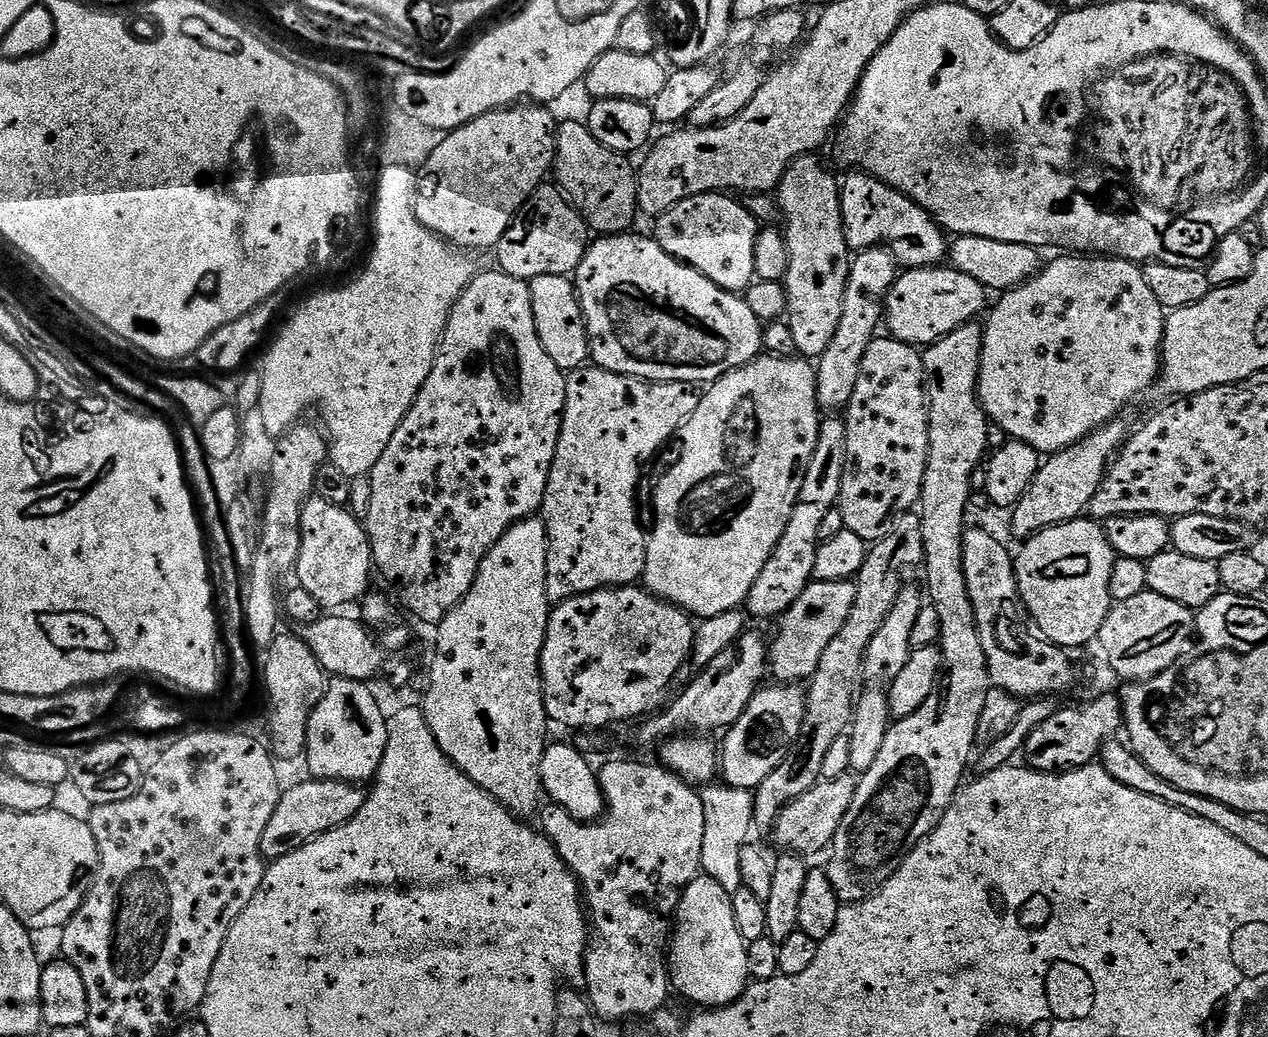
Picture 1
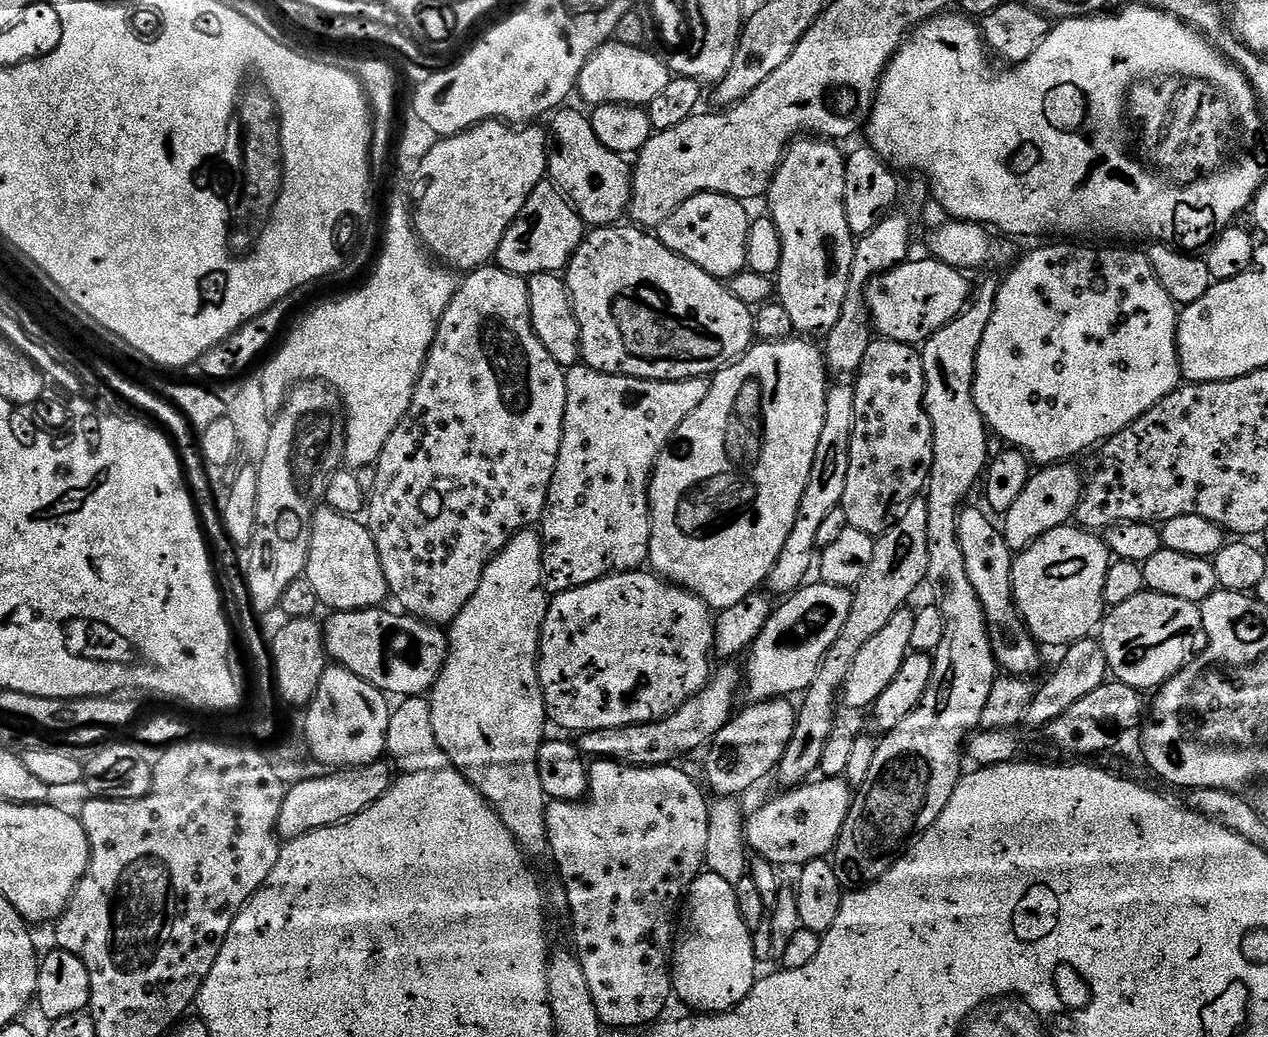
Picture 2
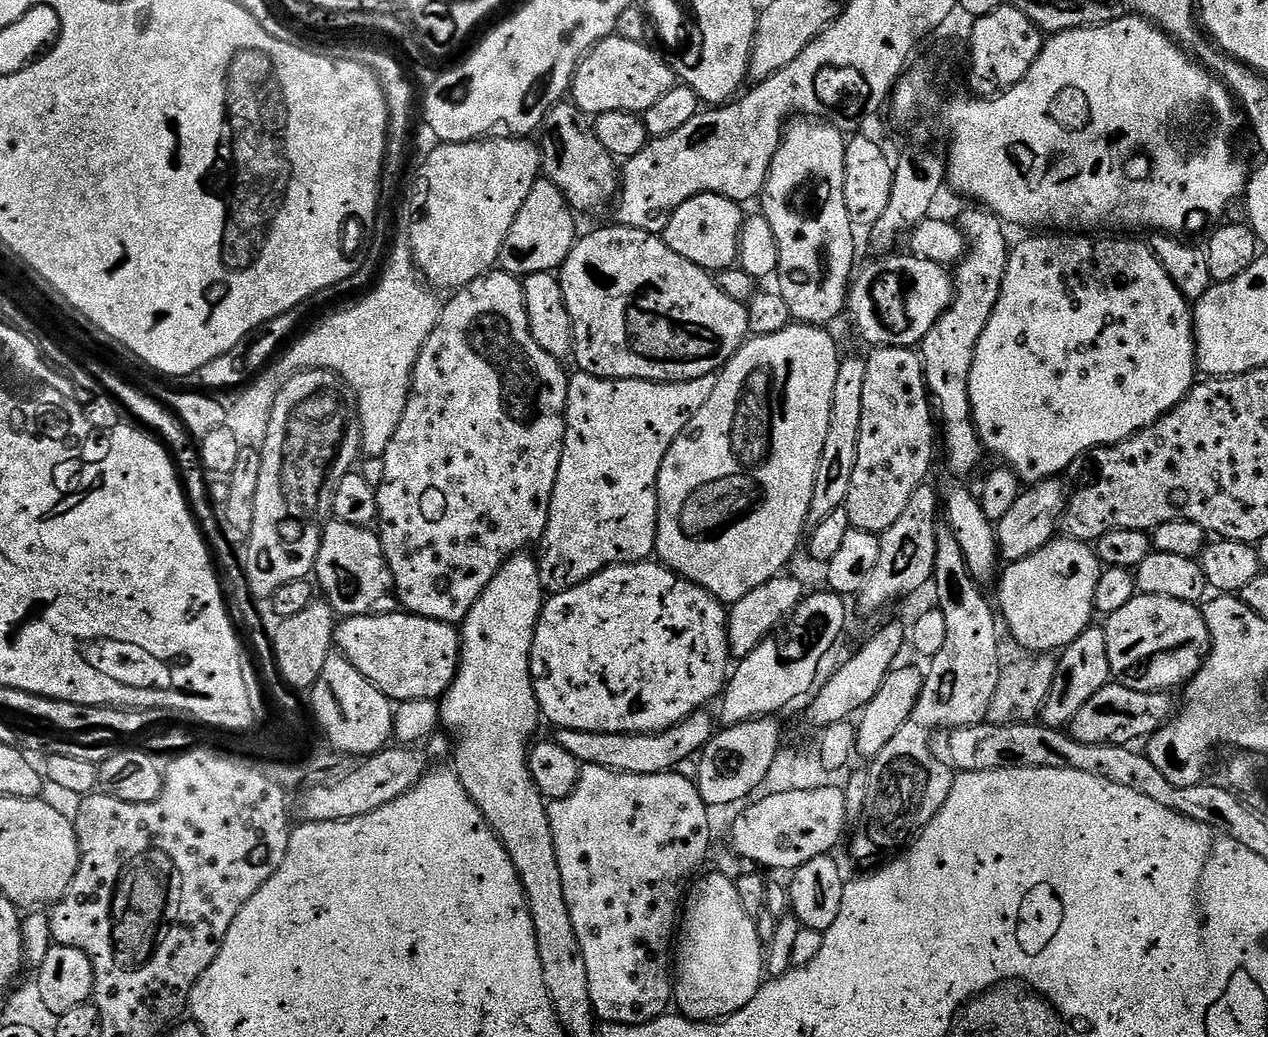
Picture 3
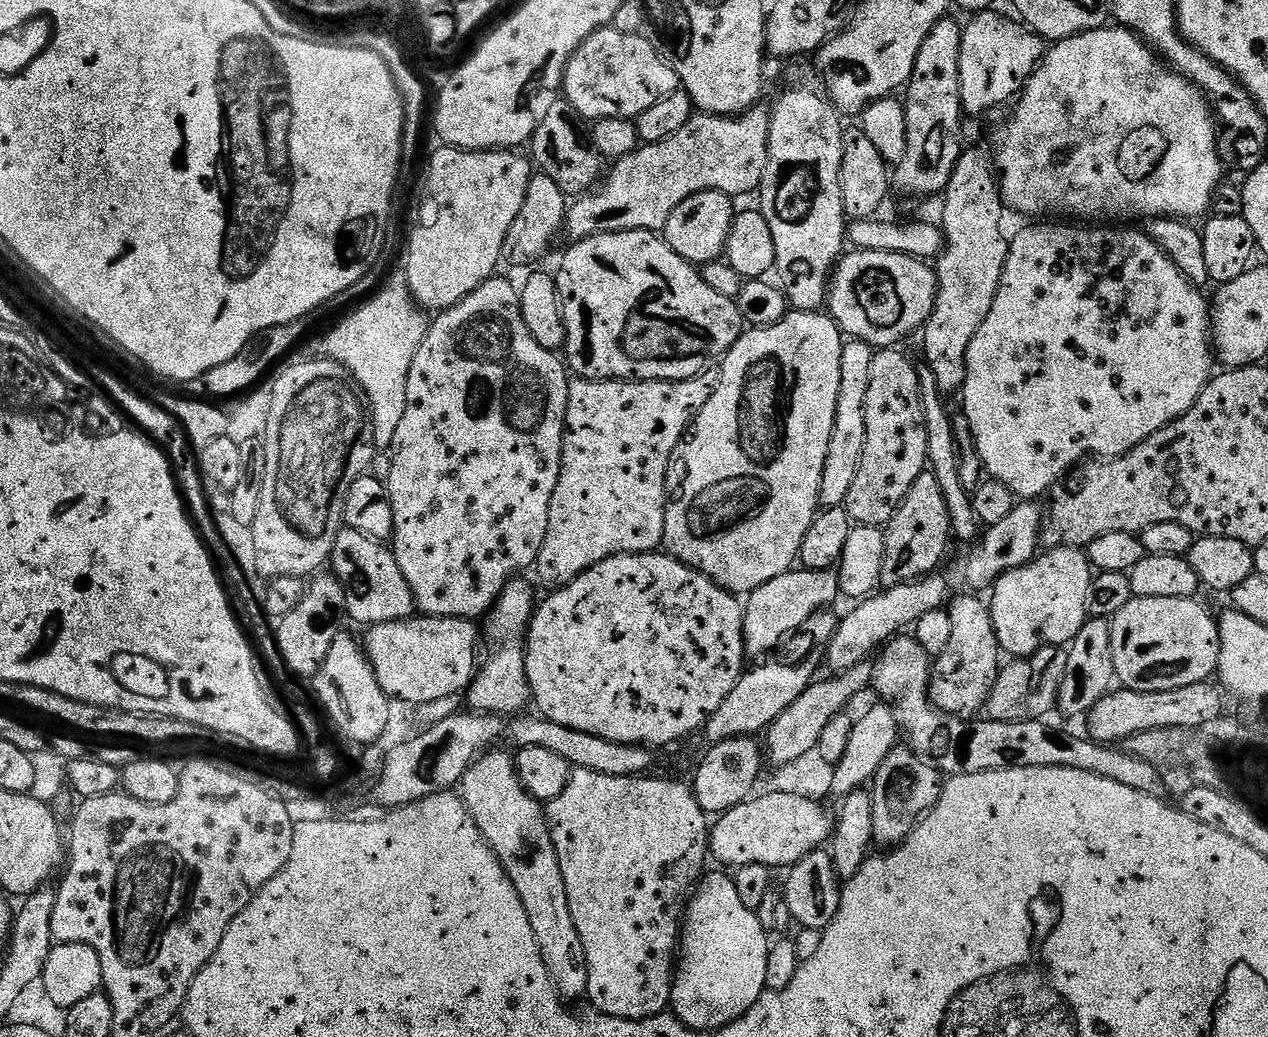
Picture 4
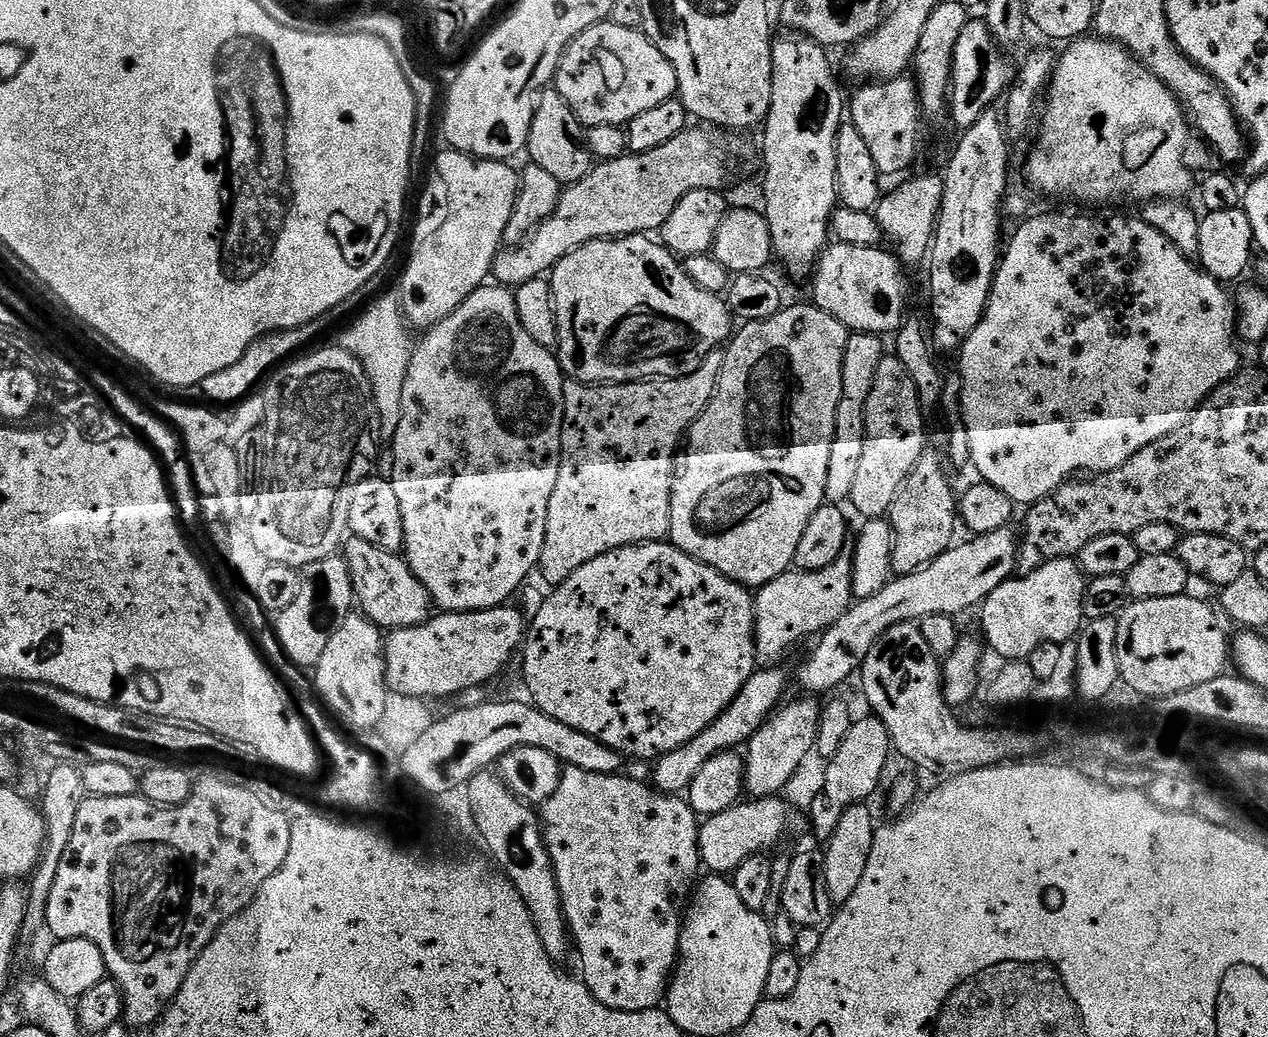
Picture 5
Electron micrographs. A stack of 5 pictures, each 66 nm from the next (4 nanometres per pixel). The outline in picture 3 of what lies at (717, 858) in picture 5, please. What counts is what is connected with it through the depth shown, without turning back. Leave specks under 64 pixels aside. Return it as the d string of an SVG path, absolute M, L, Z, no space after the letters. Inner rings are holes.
M840 786L775 794L749 804L729 825L730 846L745 861L793 872L816 857L829 855L839 842L848 817L844 790Z

